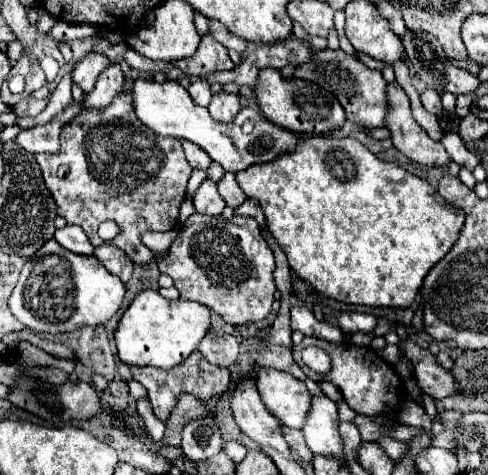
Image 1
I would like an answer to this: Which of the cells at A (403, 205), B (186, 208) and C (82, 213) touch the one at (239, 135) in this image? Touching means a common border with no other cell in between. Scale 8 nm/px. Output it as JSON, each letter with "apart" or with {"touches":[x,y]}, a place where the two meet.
{"A":{"touches":[270,160]},"B":"apart","C":{"touches":[148,126]}}

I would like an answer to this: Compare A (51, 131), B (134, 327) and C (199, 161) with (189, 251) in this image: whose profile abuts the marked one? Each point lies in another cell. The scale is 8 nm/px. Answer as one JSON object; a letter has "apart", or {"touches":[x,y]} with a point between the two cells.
{"A":"apart","B":{"touches":[197,302]},"C":"apart"}

